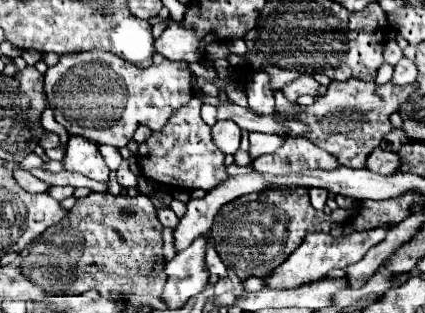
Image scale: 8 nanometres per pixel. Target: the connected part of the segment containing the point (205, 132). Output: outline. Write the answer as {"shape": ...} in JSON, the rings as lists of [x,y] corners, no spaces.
{"shape":[[[194,97],[186,107],[178,109],[160,131],[154,131],[144,143],[138,145],[138,163],[146,179],[160,185],[204,191],[210,191],[218,187],[218,183],[230,179],[224,163],[226,155],[222,155],[212,141],[210,127],[200,117],[200,107],[202,103]]]}

